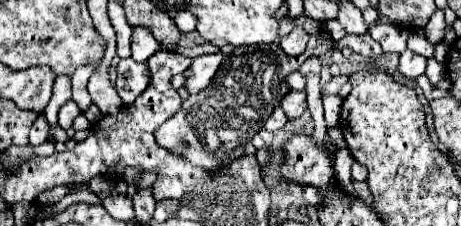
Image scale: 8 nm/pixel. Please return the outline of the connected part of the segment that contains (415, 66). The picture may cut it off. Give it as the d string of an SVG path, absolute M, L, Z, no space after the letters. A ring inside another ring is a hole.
M405 50L399 58L399 72L407 78L417 78L425 72L427 68L427 58L425 56L419 56L419 54L413 54L411 50Z

